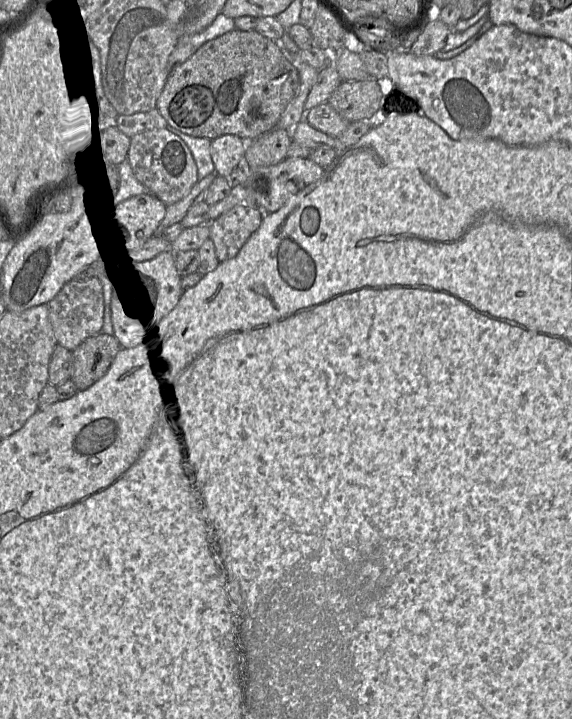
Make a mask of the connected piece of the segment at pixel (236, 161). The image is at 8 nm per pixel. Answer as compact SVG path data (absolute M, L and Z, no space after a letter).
M223 135L211 141L210 154L215 167L215 173L227 177L244 160L246 141L236 135Z

